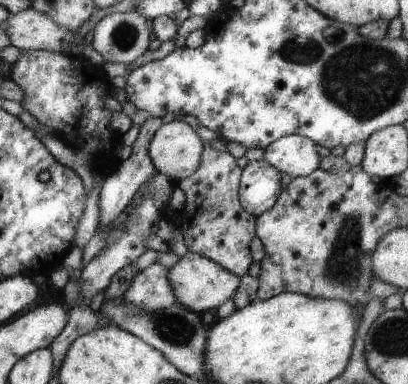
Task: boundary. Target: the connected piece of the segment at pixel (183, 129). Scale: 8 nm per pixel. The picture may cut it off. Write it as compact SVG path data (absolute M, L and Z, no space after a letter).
M171 117L155 133L149 155L156 170L178 184L197 172L206 146L197 129Z

